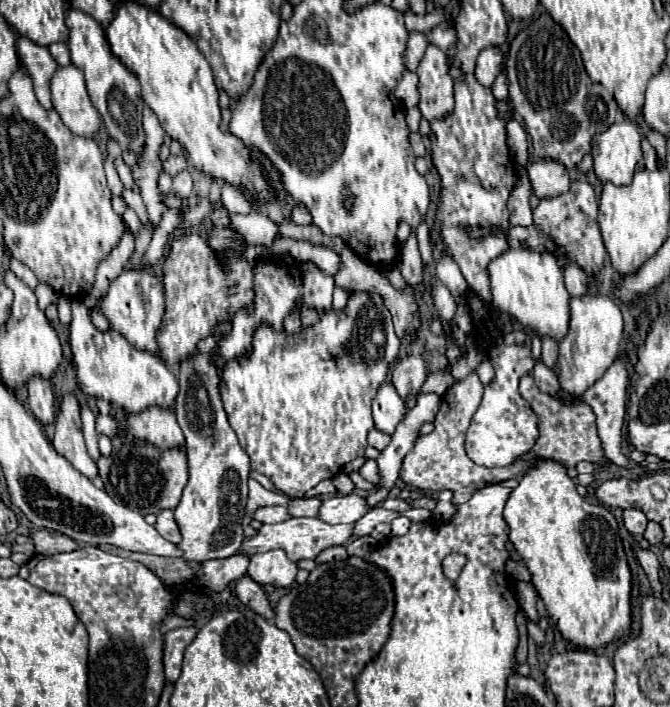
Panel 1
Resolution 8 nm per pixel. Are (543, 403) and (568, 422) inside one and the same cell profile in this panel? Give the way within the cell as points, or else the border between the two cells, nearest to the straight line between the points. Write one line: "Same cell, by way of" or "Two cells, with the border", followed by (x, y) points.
Same cell, by way of (552, 418)

